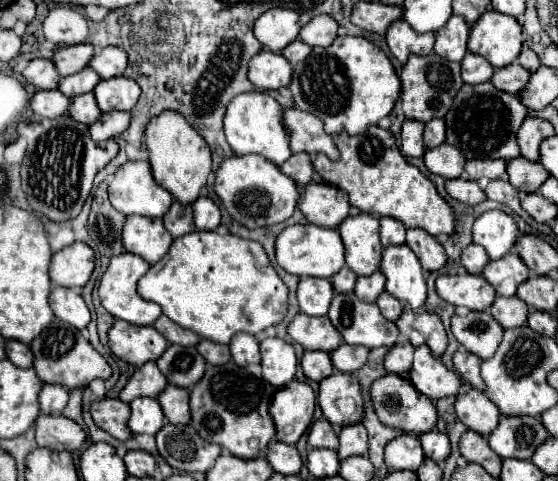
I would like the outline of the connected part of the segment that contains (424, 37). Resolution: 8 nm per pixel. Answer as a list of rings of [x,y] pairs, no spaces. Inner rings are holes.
[[[396,20],[386,32],[386,44],[392,56],[400,64],[406,64],[408,54],[418,54],[418,56],[430,54],[434,48],[434,38],[436,38],[434,32],[418,34],[404,20]]]

